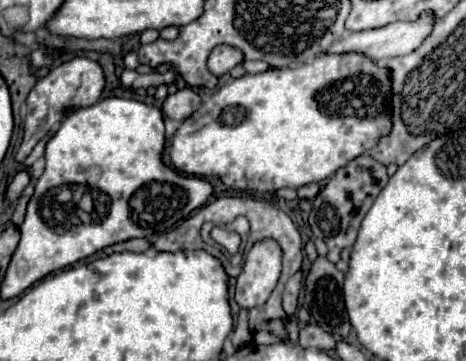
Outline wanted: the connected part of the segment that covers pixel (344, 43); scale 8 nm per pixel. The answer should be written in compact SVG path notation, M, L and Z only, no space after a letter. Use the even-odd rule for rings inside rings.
M420 15L420 19L416 23L390 23L386 27L380 29L370 29L370 31L360 31L360 33L346 33L342 39L338 39L336 43L332 43L332 47L328 49L328 53L362 53L368 59L372 59L374 63L380 63L384 59L390 57L398 57L398 55L406 55L410 51L414 51L432 31L432 25L436 23L436 19L432 15Z

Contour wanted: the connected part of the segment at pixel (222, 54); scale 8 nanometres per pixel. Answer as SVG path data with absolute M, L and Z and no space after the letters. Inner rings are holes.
M214 47L210 57L208 57L208 69L216 77L226 75L230 69L234 69L238 63L242 63L242 51L236 51L234 47Z

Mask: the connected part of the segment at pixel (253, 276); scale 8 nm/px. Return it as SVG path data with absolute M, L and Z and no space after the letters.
M272 239L256 243L246 255L246 263L236 283L236 303L242 309L260 307L274 291L280 277L280 247Z

